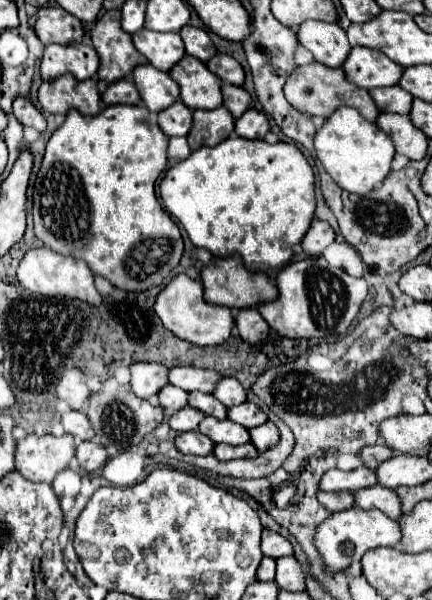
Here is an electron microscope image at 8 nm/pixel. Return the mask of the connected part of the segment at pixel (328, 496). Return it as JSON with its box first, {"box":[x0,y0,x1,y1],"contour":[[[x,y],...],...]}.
{"box":[317,492,355,512],"contour":[[[317,492],[317,500],[329,512],[347,510],[347,508],[351,508],[355,504],[351,492]]]}

